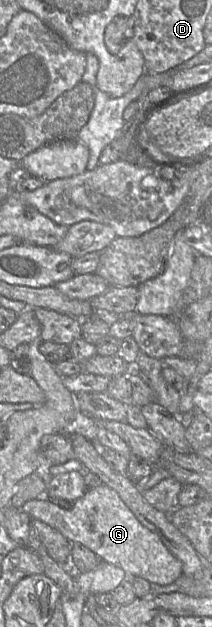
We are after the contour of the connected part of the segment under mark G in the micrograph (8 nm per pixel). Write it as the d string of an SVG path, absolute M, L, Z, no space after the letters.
M105 484L88 489L75 501L72 509L62 509L47 497L41 497L26 502L21 508L31 519L40 520L59 531L71 543L80 543L93 551L100 561L122 568L127 576L137 576L146 579L152 585L170 585L183 575L182 563L167 549L161 538L145 527L132 513L119 494Z

